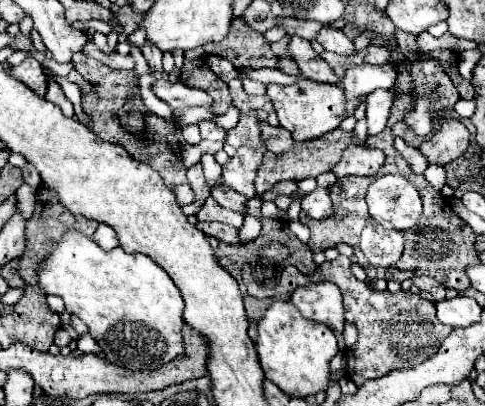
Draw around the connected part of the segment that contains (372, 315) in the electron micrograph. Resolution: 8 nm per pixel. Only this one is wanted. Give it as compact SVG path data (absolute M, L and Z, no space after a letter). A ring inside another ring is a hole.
M340 255L338 259L320 265L316 279L336 283L342 289L346 321L352 321L358 329L358 341L346 349L346 373L356 387L368 379L384 377L394 369L416 365L420 359L434 355L436 347L440 347L442 339L452 331L438 321L434 303L414 293L400 291L392 295L388 291L374 291L368 283L360 283L352 275L350 265L352 261Z

